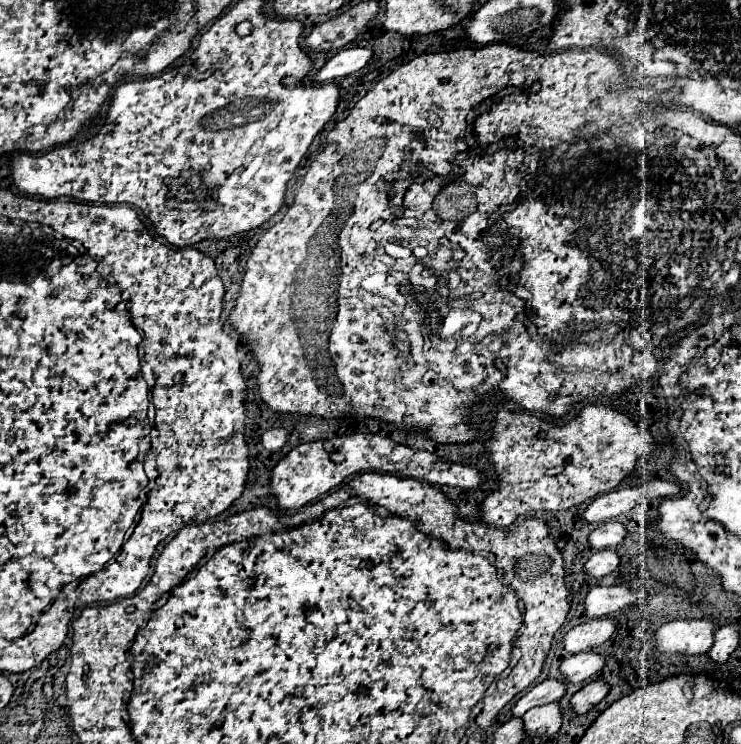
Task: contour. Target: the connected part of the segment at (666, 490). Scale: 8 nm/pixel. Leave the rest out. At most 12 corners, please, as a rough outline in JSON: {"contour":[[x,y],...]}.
{"contour":[[675,481],[615,489],[585,509],[587,523],[613,521],[641,503],[675,497]]}

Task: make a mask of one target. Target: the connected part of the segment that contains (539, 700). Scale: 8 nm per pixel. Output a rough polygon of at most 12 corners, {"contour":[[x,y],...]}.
{"contour":[[547,679],[529,689],[513,707],[523,717],[533,707],[559,701],[567,685]]}

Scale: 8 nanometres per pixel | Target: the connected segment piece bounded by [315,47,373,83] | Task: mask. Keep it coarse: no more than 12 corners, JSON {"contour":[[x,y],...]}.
{"contour":[[343,49],[329,59],[315,81],[325,83],[363,69],[371,49]]}

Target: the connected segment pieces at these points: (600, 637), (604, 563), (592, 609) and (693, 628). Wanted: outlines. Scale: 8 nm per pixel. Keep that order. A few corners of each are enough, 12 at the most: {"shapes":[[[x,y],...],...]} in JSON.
{"shapes":[[[591,619],[565,635],[569,653],[591,651],[615,633],[615,621]],[[613,549],[595,553],[585,563],[589,577],[615,571],[619,555]],[[625,585],[593,587],[587,617],[605,617],[637,603]],[[709,617],[671,621],[655,633],[659,653],[701,655],[713,647]]]}

